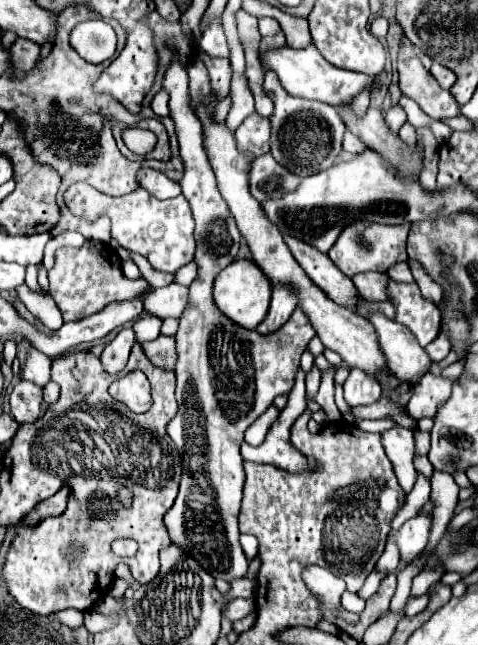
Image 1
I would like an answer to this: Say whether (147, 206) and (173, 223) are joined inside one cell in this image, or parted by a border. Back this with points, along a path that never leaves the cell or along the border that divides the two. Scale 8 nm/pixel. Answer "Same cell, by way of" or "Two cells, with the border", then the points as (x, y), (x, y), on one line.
Same cell, by way of (158, 217)

